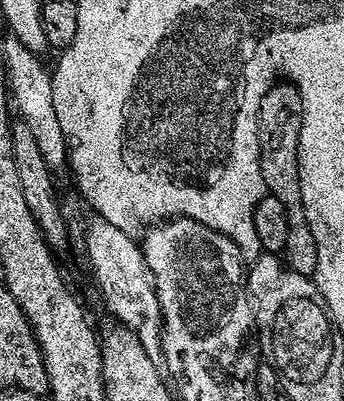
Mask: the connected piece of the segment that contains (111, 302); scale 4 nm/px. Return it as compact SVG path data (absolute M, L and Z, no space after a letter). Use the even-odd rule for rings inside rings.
M102 219L95 222L87 229L87 261L95 272L95 281L103 292L103 301L112 313L118 324L125 326L129 331L141 339L141 347L149 355L149 359L158 362L159 354L159 317L161 306L158 295L155 294L154 279L151 277L151 268L143 257L140 242L135 241L130 232L113 227L113 223Z

